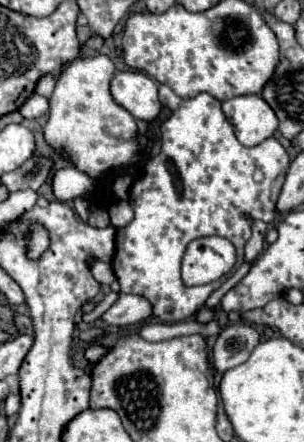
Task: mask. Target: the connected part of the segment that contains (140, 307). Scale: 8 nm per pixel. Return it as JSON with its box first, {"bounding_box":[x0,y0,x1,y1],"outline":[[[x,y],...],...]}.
{"bounding_box":[101,281,153,326],"outline":[[[118,281],[111,284],[111,289],[119,298],[115,300],[115,304],[101,316],[107,324],[115,324],[115,326],[129,326],[129,324],[139,324],[147,318],[153,316],[153,306],[147,298],[137,296],[137,294],[123,294],[120,291]]]}

